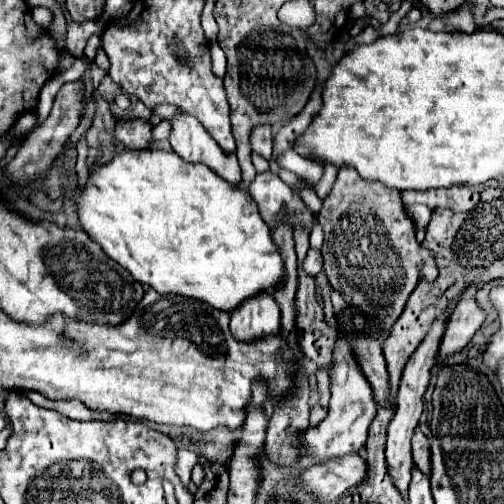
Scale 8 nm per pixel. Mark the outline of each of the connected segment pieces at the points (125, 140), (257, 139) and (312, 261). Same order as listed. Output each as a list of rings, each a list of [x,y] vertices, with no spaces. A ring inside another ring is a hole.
[[[136,118],[136,120],[128,120],[128,122],[120,122],[116,128],[116,136],[118,140],[126,146],[126,148],[146,148],[150,142],[150,122]]]
[[[258,126],[252,130],[252,136],[250,136],[250,142],[252,142],[252,150],[264,158],[270,158],[272,156],[272,130],[270,126]]]
[[[310,248],[308,254],[306,254],[306,258],[302,260],[302,268],[304,268],[306,274],[310,274],[310,276],[318,274],[318,272],[322,270],[322,256],[320,256],[320,252]]]

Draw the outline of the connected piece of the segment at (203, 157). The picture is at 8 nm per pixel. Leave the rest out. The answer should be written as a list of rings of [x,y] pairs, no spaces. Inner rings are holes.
[[[180,110],[172,120],[170,146],[186,162],[206,164],[222,180],[240,184],[240,166],[234,154],[224,154],[216,140],[204,130],[204,126],[192,116]]]

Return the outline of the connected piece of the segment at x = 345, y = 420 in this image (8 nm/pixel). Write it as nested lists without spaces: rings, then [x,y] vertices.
[[[338,326],[336,330],[338,330],[338,342],[334,348],[334,368],[330,370],[330,378],[332,378],[330,412],[318,426],[308,426],[306,430],[298,434],[298,450],[302,450],[304,456],[314,456],[320,462],[324,460],[328,462],[328,460],[358,452],[364,446],[366,436],[368,436],[368,426],[372,418],[376,416],[376,400],[374,400],[372,388],[366,382],[364,374],[360,372],[350,352],[350,346],[342,336],[342,330]]]

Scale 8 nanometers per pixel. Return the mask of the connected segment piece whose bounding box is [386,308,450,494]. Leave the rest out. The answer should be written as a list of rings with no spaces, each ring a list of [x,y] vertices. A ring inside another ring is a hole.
[[[450,308],[438,318],[438,322],[434,322],[434,326],[430,328],[430,332],[426,334],[426,338],[422,340],[422,344],[416,348],[416,352],[412,354],[412,358],[408,360],[404,372],[402,372],[402,380],[400,380],[400,390],[396,394],[396,412],[394,418],[388,426],[388,440],[386,440],[386,462],[388,462],[388,470],[390,476],[396,484],[396,488],[406,494],[408,484],[410,484],[410,470],[412,470],[412,454],[410,454],[410,440],[414,434],[414,428],[418,424],[418,418],[422,414],[422,396],[426,392],[428,380],[430,380],[430,368],[436,362],[436,352],[438,352],[438,344],[440,338],[444,334],[444,320],[448,318]]]

